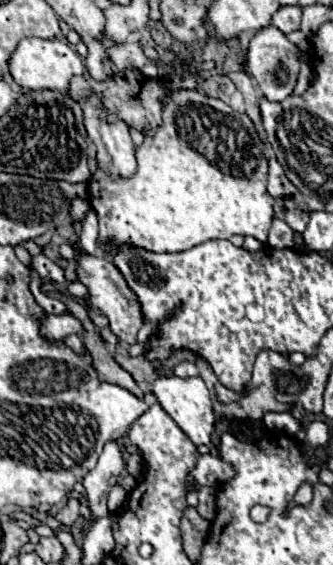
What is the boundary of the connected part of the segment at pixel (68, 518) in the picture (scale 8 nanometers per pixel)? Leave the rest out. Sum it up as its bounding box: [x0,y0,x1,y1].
[55,499,80,526]

